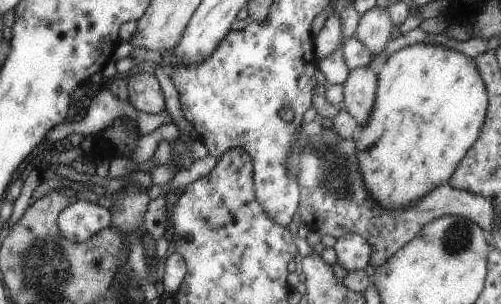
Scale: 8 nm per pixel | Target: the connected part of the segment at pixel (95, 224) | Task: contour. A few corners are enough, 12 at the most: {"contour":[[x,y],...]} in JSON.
{"contour":[[76,200],[57,220],[73,244],[112,223],[99,204]]}

